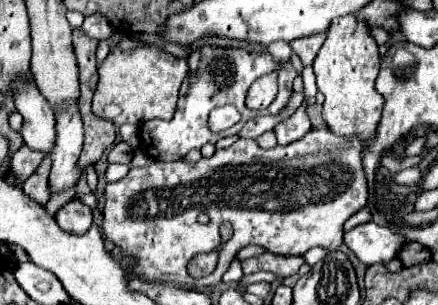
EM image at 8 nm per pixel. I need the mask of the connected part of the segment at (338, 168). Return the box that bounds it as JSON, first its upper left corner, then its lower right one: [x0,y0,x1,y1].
[102,129,368,289]

